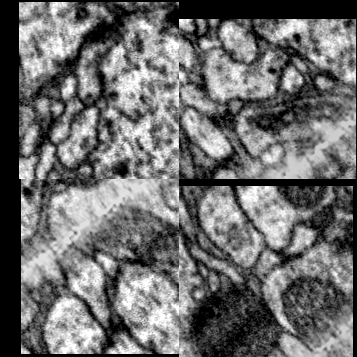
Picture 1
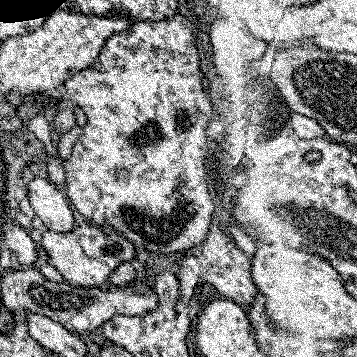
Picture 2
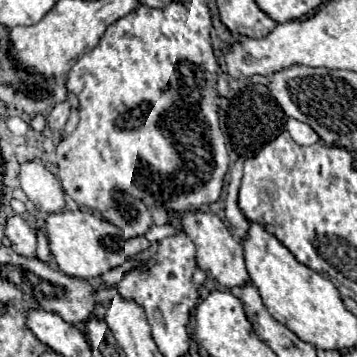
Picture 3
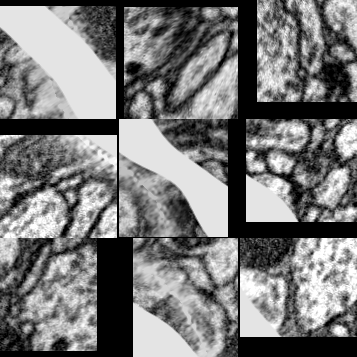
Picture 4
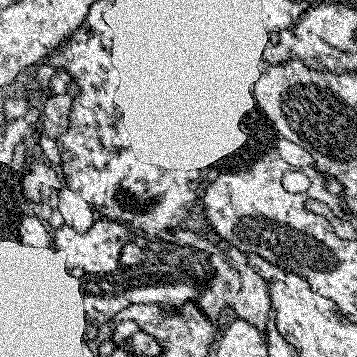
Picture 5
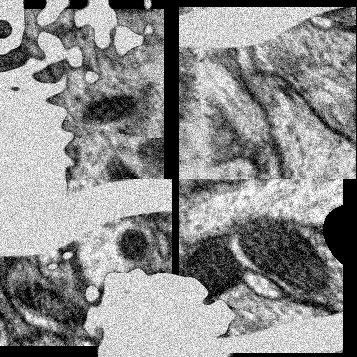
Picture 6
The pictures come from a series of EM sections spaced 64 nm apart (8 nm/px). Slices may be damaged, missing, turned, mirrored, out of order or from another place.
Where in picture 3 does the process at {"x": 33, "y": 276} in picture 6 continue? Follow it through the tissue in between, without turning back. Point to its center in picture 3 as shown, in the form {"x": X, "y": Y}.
{"x": 28, "y": 284}

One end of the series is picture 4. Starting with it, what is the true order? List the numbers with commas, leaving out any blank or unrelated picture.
4, 1, 5, 2, 3, 6

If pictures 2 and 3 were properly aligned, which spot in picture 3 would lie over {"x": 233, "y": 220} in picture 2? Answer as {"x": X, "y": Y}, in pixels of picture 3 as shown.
{"x": 232, "y": 212}

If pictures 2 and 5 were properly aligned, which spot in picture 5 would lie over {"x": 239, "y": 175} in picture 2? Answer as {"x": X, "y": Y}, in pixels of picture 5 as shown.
{"x": 214, "y": 172}

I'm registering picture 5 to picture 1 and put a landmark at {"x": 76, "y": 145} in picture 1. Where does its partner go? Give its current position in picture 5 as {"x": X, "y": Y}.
{"x": 50, "y": 133}

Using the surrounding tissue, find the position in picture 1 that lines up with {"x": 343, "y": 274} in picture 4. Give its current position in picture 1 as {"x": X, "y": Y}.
{"x": 321, "y": 29}

